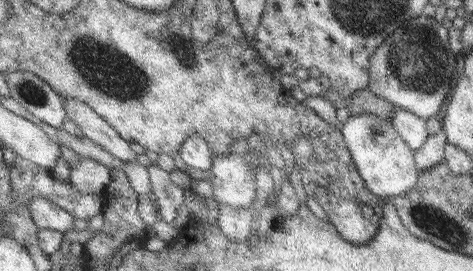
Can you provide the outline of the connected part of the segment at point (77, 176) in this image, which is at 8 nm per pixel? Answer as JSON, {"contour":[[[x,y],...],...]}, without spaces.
{"contour":[[[79,156],[79,160],[70,172],[69,182],[83,194],[103,193],[112,181],[111,172],[107,165]]]}

